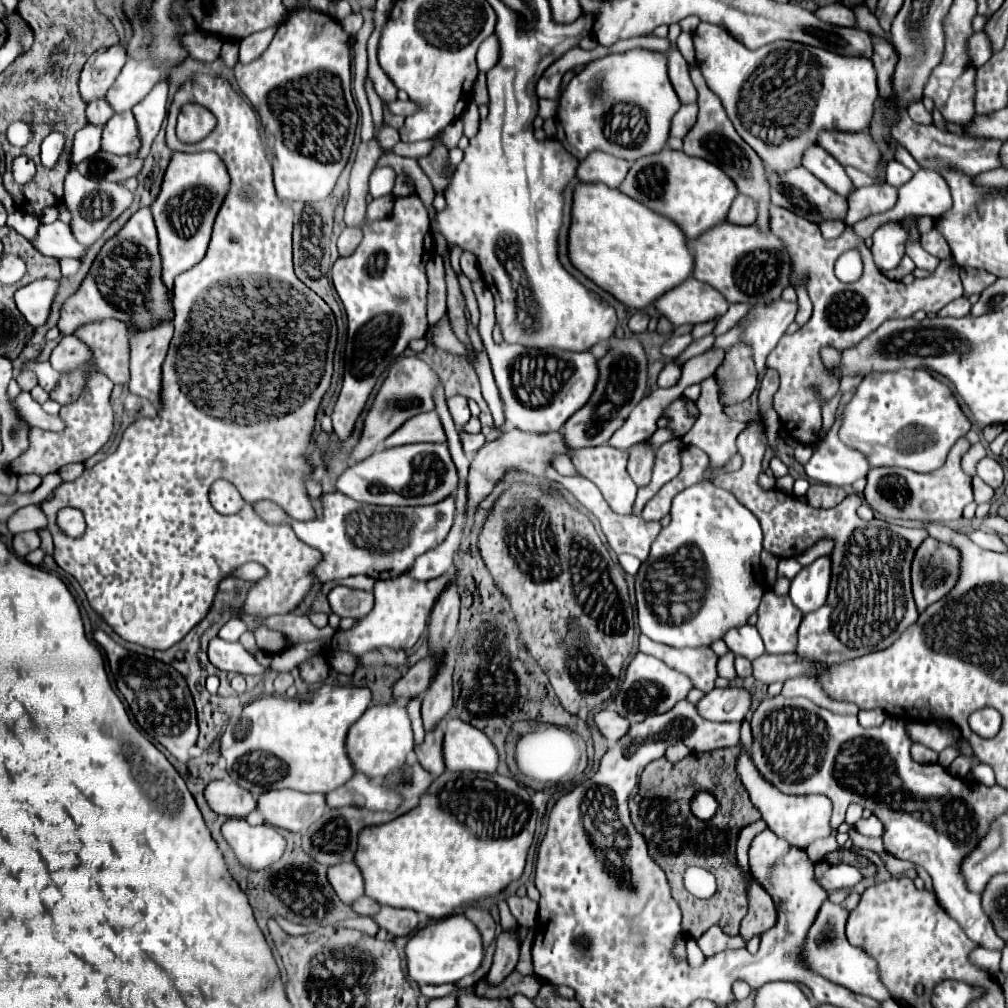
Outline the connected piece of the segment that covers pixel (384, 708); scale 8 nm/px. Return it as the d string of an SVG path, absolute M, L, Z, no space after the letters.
M398 703L368 707L366 713L350 727L346 751L354 769L366 773L372 779L382 779L388 773L400 769L406 761L406 755L412 751L412 725L406 707Z

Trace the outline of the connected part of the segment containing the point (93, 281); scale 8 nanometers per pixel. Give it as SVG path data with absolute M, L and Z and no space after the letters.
M140 209L114 239L104 243L82 287L64 303L58 329L74 331L108 317L124 321L128 331L152 329L174 319L170 289L162 281L162 257L150 209Z

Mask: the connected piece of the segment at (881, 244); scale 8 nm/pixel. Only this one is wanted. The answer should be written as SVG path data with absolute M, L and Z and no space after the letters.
M886 223L876 233L872 235L872 257L874 263L880 271L890 271L898 267L902 255L904 255L904 245L906 245L906 229L898 223Z

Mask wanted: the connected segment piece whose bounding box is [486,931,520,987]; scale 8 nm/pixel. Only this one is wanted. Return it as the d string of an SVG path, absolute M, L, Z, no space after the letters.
M516 931L512 933L500 933L498 935L498 943L496 943L496 955L494 955L494 963L488 977L488 983L492 987L500 985L516 967L518 963L518 951L520 951L520 941Z

